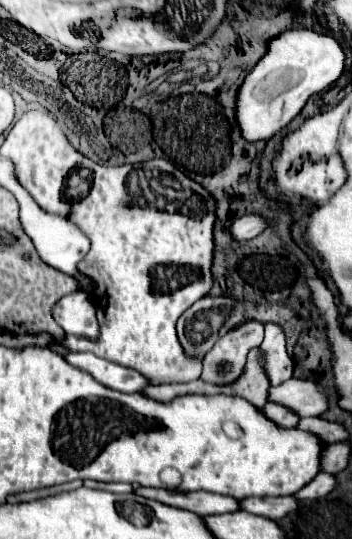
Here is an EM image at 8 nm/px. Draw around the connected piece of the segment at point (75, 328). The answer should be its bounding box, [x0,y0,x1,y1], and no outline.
[53,292,99,340]

